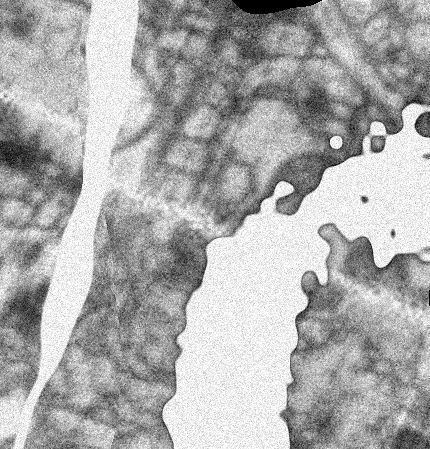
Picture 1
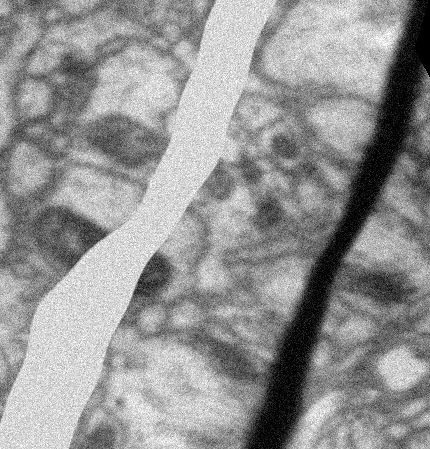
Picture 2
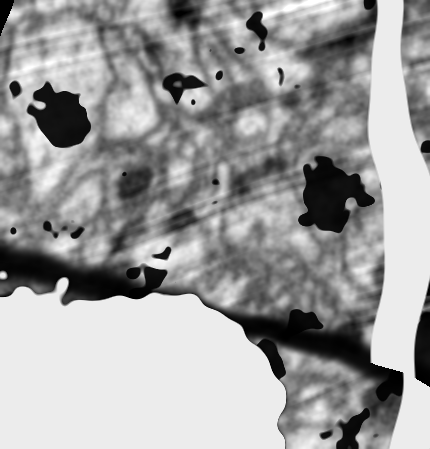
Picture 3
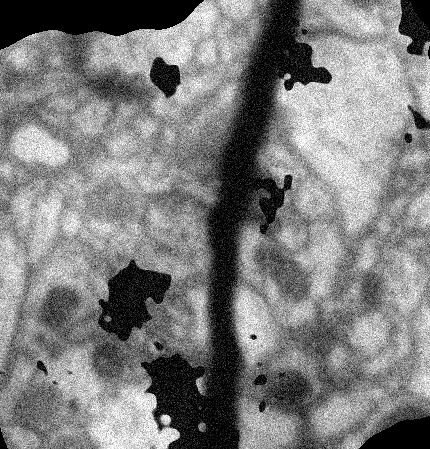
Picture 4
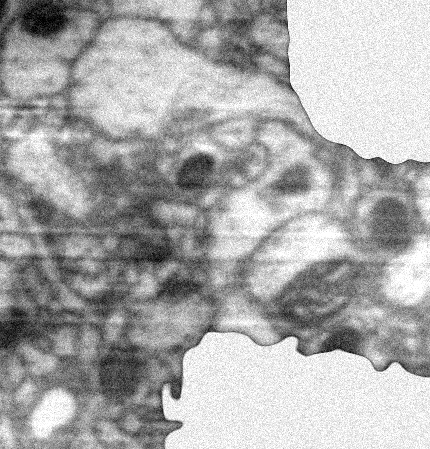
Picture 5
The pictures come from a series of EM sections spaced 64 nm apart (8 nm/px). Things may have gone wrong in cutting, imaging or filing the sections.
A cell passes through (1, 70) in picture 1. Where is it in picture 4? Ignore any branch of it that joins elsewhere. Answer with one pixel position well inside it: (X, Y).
(344, 94)

